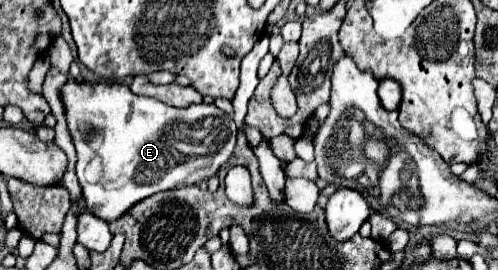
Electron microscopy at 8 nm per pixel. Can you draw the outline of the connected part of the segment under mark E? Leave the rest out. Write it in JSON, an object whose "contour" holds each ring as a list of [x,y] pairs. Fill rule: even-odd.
{"contour":[[[67,82],[61,88],[61,96],[77,148],[77,178],[85,204],[107,222],[119,218],[147,196],[193,186],[217,176],[235,150],[237,126],[233,118],[219,110],[211,112],[203,102],[175,108],[155,98],[137,96],[129,86],[117,82]],[[171,142],[197,142],[197,156],[177,152]]]}

